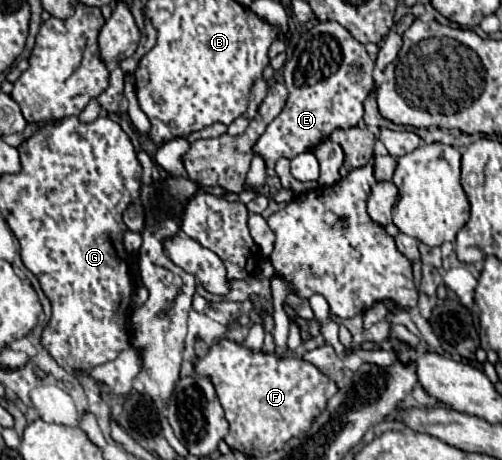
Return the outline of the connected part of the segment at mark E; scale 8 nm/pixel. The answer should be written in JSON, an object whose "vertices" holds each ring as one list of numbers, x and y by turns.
{"vertices":[[320,21,314,25,300,37,292,57,282,67,288,101,282,113,254,143,254,153,264,159,266,167,274,167,280,157,294,159,300,153,312,151,334,129,356,127,364,115,364,99,376,87,372,69,374,61,364,45,342,25,336,25,336,21]]}

